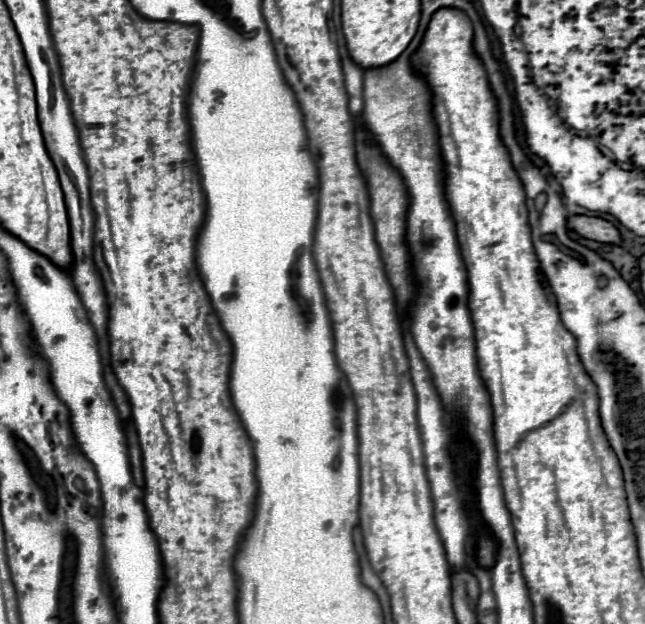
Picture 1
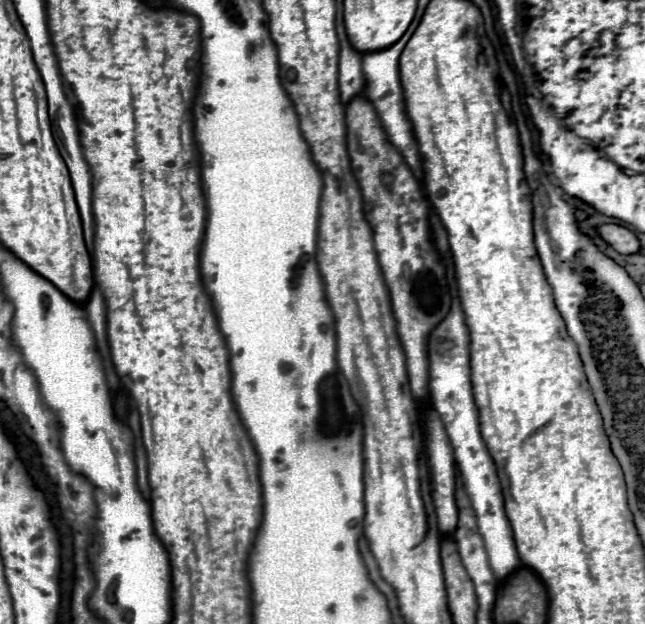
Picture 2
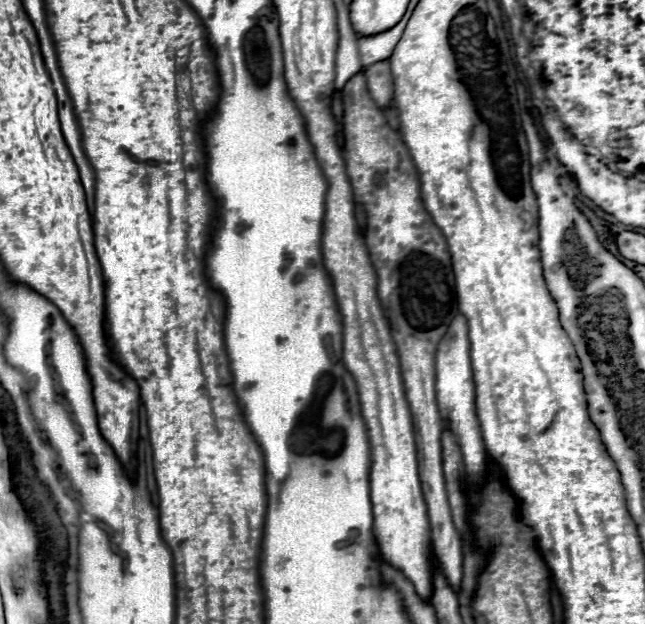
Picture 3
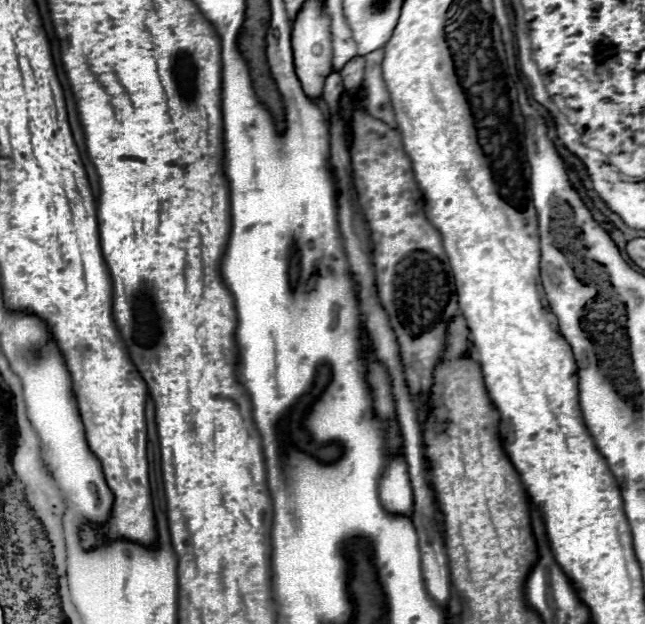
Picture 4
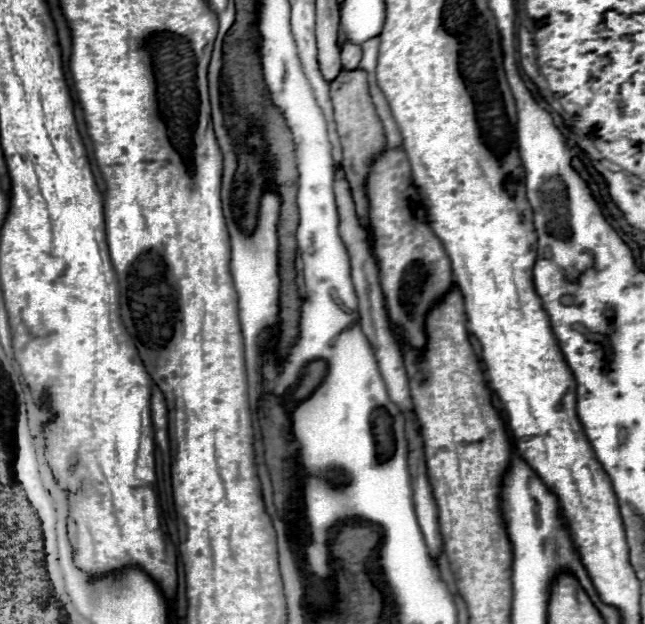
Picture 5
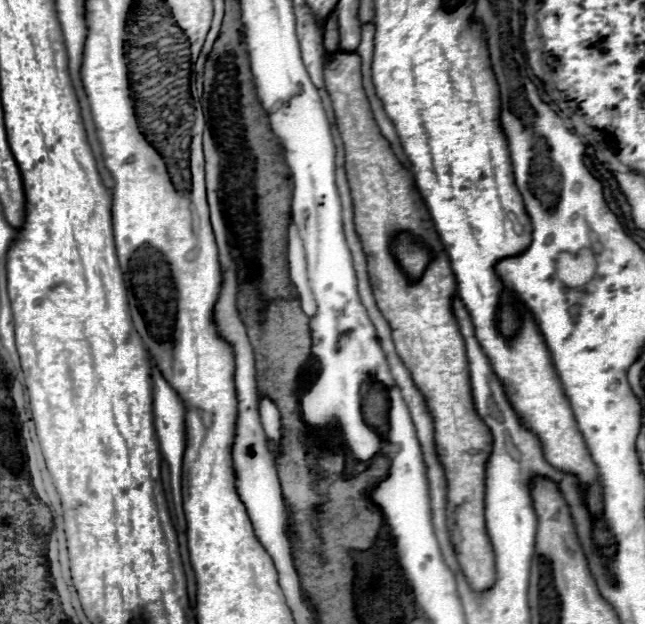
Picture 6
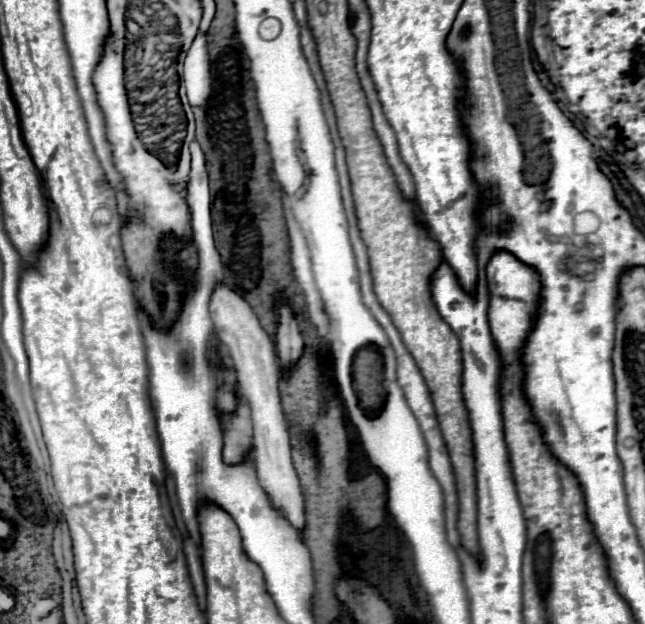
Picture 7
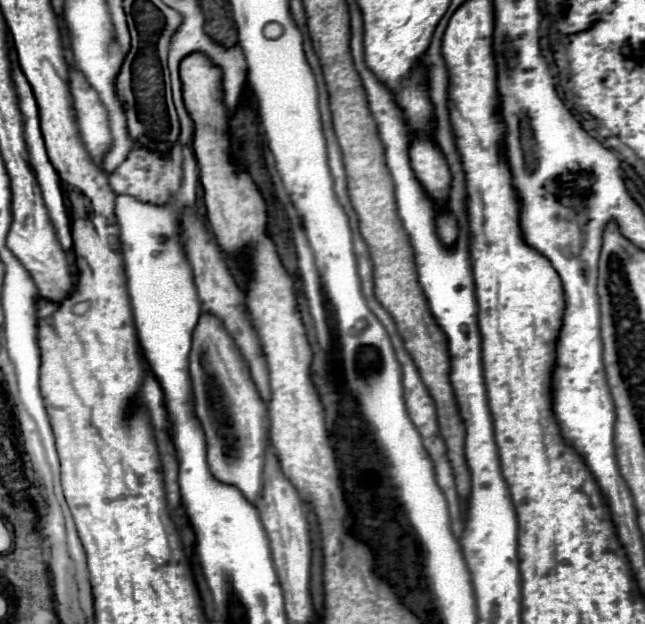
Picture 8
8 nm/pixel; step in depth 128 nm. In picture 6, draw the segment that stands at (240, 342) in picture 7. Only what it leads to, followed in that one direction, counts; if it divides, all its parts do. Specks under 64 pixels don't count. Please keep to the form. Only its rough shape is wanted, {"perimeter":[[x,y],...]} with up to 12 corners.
{"perimeter":[[272,400],[260,402],[260,422],[268,440],[280,440],[280,414]]}

